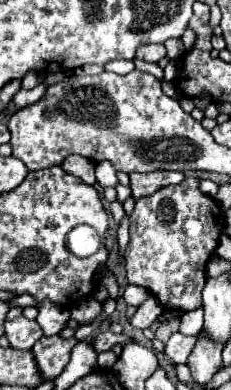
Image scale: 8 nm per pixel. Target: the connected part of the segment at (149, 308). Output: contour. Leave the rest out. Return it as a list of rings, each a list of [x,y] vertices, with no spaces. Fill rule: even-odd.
[[[151,298],[151,300],[143,302],[143,304],[137,308],[137,312],[135,312],[135,322],[131,320],[131,324],[133,324],[135,328],[145,330],[145,328],[149,328],[149,326],[161,316],[161,312],[163,312],[163,308],[157,304],[155,298]]]

